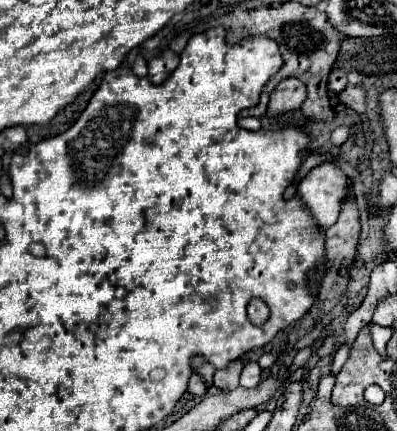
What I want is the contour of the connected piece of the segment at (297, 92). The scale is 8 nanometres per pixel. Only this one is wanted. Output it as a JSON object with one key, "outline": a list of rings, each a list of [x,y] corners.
{"outline":[[[286,77],[278,83],[278,87],[270,93],[268,115],[276,117],[280,113],[290,113],[300,109],[306,99],[306,85],[298,77]]]}

